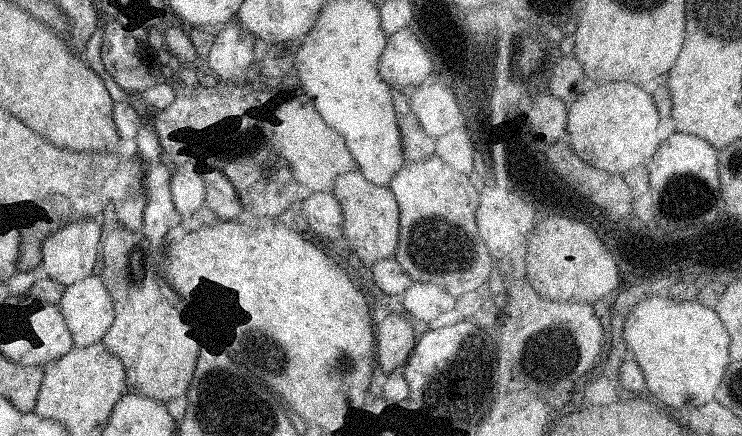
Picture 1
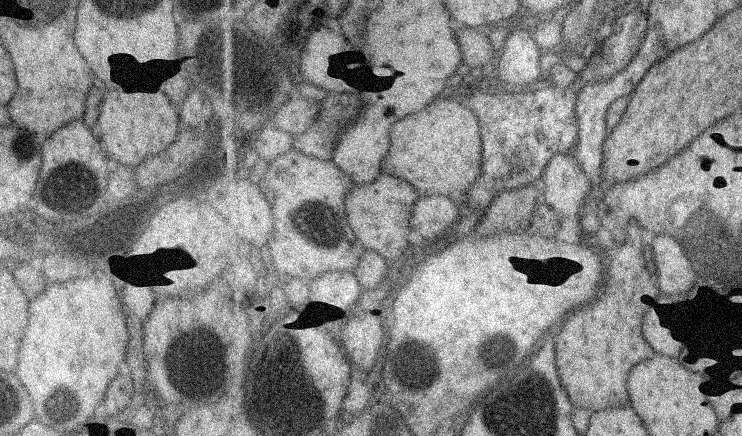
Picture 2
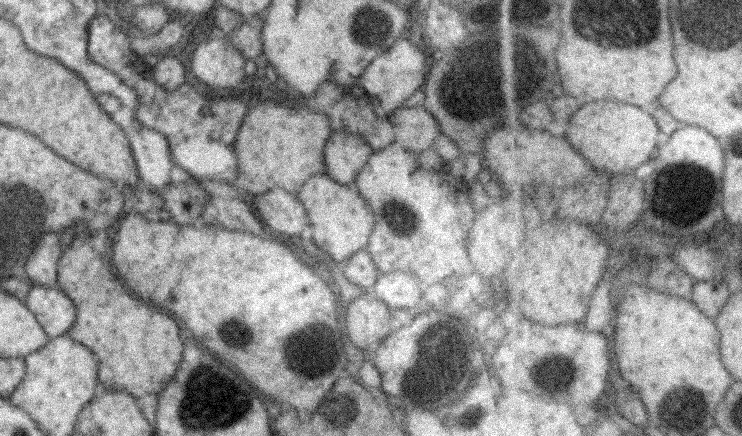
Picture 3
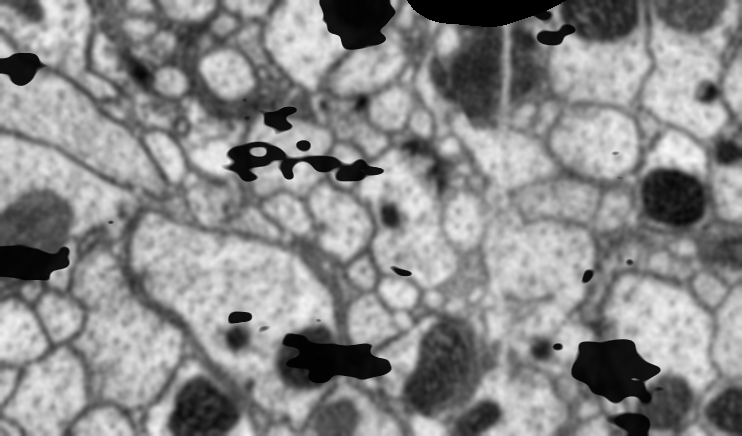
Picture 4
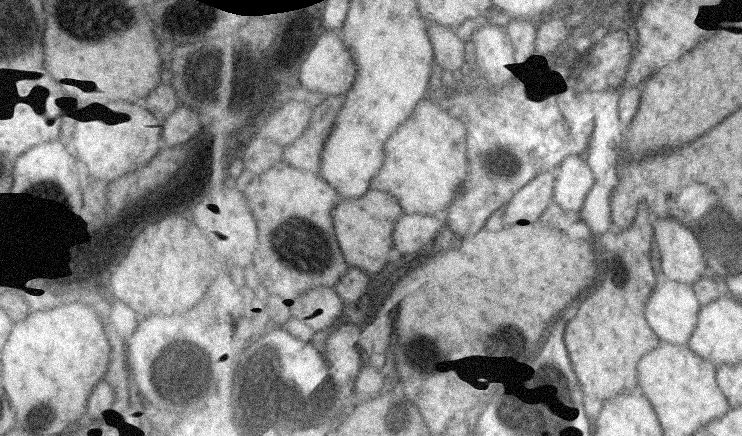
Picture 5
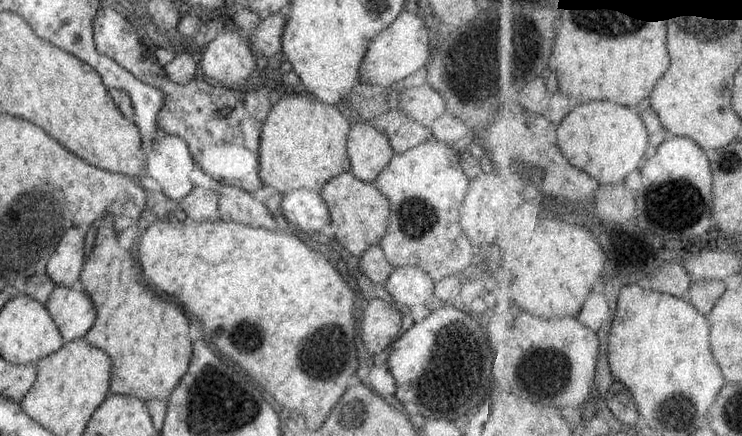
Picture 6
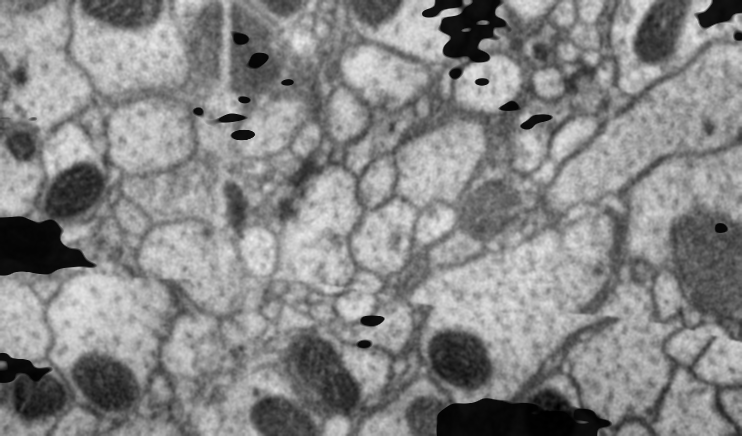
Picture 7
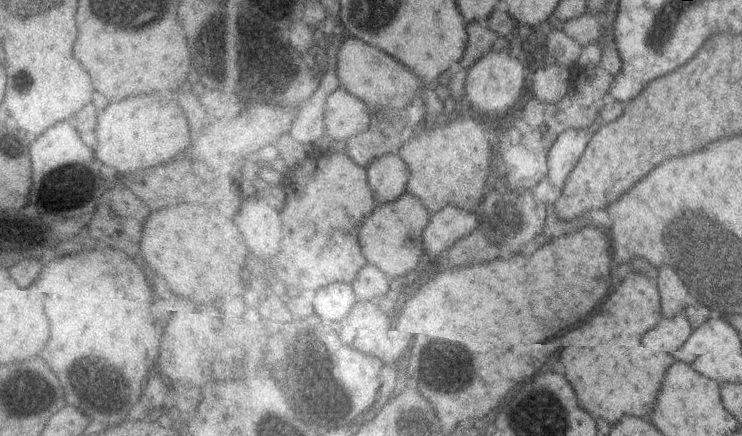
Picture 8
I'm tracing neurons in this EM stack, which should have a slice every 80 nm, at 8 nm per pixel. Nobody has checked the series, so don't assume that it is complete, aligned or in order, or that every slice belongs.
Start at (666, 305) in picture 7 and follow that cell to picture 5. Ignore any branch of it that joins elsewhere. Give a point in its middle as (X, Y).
(683, 258)

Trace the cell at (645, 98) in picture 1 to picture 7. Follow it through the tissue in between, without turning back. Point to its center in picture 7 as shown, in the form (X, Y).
(144, 138)

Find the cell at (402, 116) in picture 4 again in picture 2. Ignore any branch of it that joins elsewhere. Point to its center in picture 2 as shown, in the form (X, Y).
(298, 114)

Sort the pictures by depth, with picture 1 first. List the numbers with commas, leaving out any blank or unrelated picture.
1, 5, 2, 6, 3, 4, 8, 7

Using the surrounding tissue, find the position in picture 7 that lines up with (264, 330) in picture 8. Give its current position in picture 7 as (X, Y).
(260, 333)

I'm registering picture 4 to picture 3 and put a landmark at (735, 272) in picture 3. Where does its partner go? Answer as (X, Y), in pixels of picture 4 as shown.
(741, 262)

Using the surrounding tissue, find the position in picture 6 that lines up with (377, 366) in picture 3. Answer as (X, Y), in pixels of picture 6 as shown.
(385, 369)

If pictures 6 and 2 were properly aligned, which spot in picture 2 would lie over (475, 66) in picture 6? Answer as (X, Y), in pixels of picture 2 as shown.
(255, 76)

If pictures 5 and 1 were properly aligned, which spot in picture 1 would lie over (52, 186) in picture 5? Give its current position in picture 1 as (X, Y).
(674, 174)

